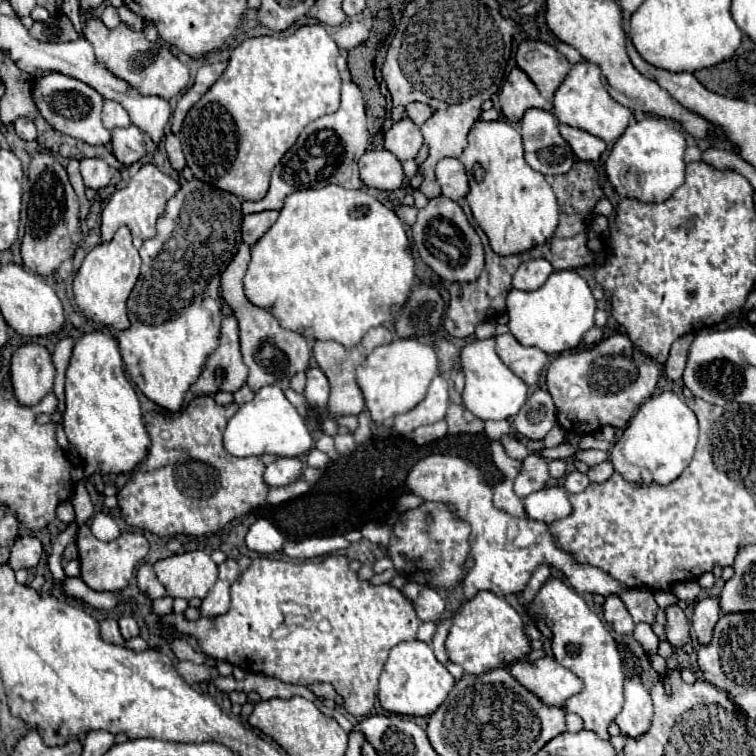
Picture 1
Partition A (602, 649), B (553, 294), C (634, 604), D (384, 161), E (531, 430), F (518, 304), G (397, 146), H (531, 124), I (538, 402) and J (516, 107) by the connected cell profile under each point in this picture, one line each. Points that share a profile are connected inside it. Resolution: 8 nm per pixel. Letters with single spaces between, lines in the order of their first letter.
A
B F
C
D
E I
G
H
J

